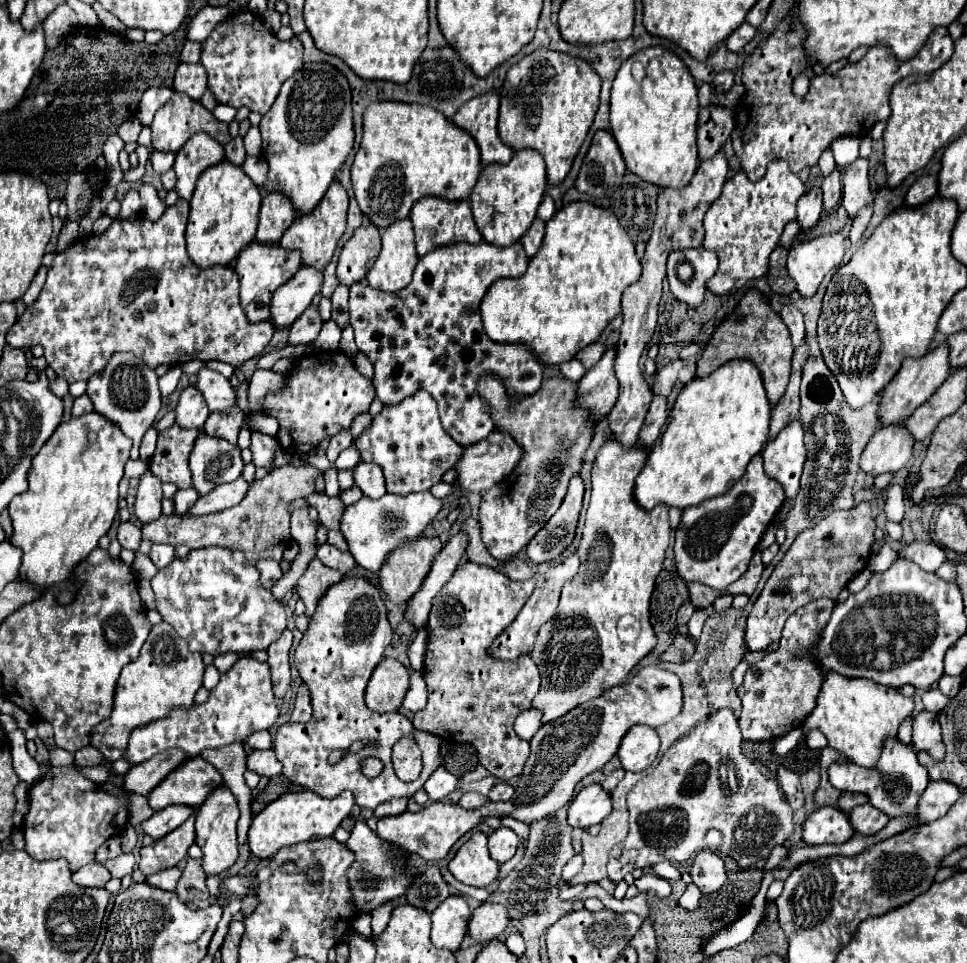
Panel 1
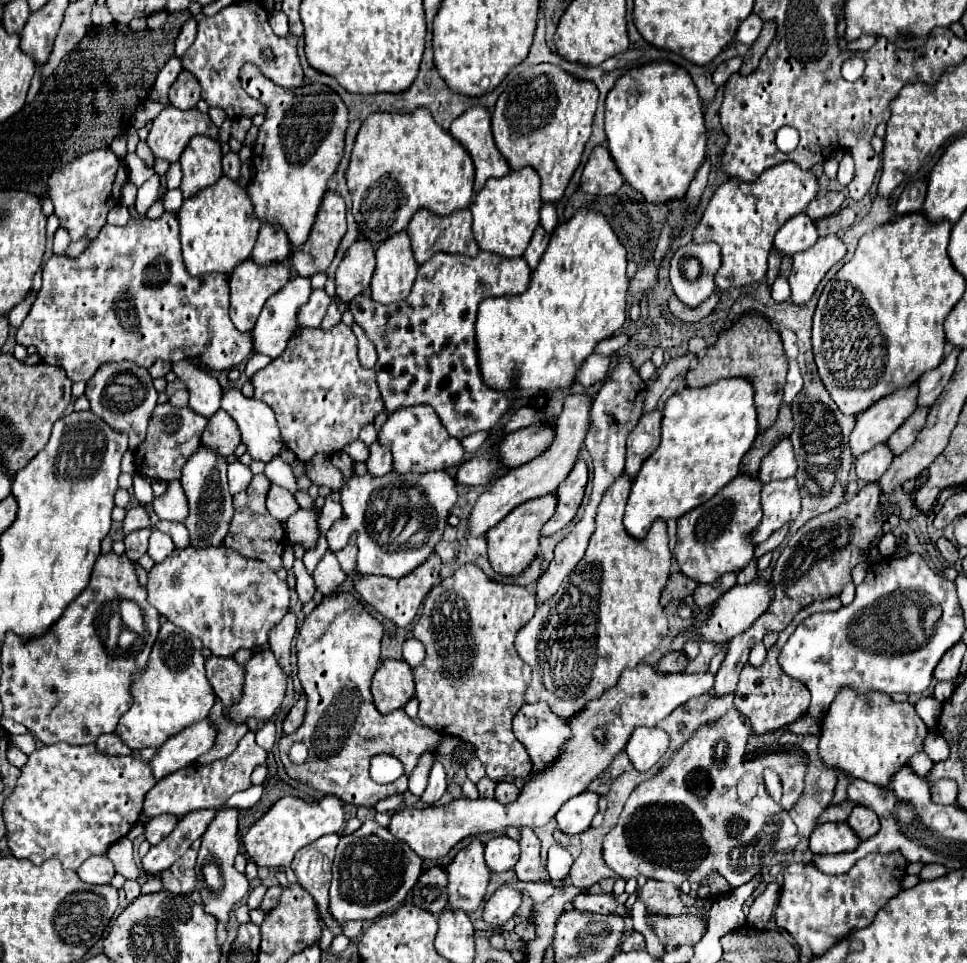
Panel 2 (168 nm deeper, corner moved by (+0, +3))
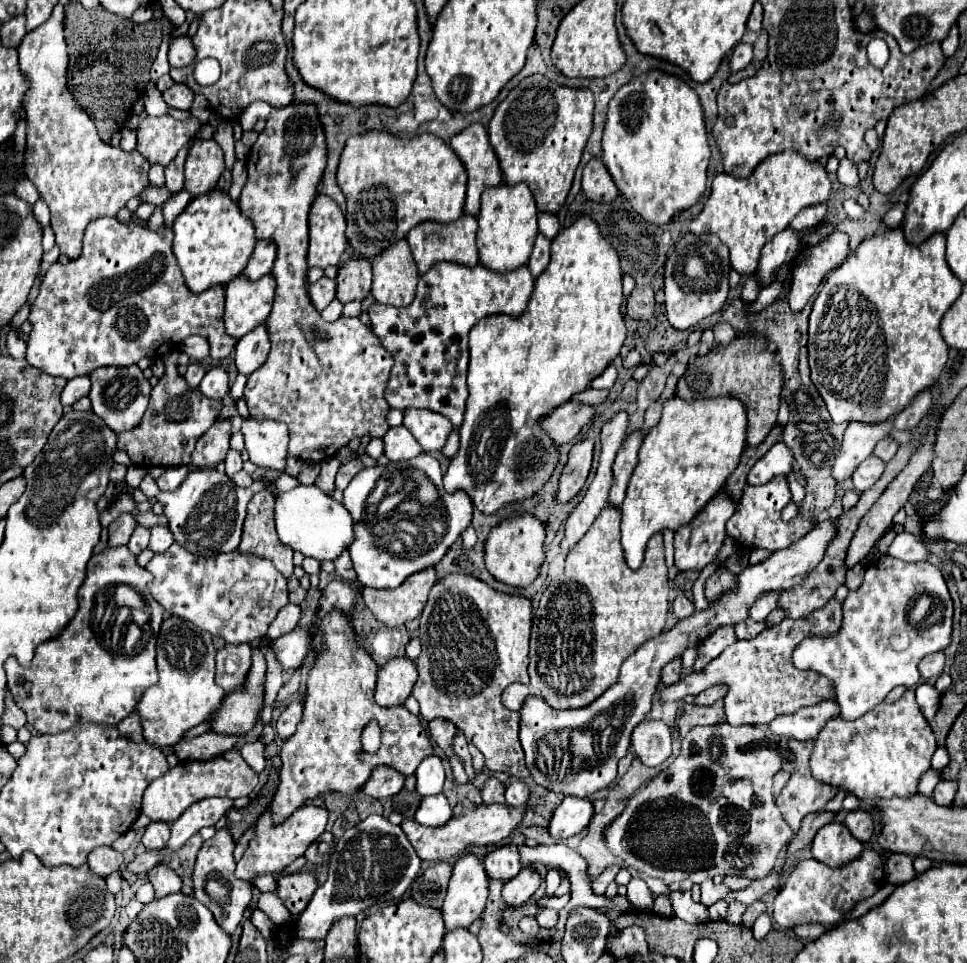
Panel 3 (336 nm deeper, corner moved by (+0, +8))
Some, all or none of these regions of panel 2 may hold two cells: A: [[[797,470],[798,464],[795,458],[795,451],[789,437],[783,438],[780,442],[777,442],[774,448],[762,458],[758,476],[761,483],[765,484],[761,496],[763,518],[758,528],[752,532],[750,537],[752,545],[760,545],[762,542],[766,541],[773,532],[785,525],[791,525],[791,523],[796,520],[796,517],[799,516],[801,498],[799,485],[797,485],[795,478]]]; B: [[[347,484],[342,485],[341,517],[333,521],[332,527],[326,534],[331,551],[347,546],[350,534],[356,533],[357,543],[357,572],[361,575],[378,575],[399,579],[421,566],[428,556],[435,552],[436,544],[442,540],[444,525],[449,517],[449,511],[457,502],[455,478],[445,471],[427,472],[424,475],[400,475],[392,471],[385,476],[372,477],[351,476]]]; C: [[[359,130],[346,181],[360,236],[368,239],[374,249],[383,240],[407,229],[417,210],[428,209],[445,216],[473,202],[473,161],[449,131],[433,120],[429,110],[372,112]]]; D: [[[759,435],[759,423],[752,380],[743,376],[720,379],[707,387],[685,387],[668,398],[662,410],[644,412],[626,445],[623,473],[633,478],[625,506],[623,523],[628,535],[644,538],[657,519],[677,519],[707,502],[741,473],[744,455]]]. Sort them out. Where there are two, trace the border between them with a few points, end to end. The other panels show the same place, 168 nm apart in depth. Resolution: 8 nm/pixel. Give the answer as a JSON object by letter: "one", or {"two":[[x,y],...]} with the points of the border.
{"A":{"two":[[794,478],[768,481],[765,484]]},"B":"one","C":"one","D":{"two":[[661,410],[662,419],[659,444],[641,464],[633,479]]}}

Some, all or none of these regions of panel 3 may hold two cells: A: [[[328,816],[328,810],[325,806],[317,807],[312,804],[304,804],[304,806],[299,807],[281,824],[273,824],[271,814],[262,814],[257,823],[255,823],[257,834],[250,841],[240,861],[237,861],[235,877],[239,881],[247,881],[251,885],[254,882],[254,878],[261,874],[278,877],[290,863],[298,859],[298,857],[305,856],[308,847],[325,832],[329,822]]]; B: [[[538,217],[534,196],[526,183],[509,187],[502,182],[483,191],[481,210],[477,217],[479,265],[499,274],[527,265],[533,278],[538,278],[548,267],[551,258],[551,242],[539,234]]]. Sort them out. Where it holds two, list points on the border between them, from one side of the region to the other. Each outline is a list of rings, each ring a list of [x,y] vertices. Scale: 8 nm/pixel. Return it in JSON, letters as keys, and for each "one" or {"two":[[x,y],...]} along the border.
{"A":"one","B":{"two":[[538,233],[535,236],[527,264]]}}

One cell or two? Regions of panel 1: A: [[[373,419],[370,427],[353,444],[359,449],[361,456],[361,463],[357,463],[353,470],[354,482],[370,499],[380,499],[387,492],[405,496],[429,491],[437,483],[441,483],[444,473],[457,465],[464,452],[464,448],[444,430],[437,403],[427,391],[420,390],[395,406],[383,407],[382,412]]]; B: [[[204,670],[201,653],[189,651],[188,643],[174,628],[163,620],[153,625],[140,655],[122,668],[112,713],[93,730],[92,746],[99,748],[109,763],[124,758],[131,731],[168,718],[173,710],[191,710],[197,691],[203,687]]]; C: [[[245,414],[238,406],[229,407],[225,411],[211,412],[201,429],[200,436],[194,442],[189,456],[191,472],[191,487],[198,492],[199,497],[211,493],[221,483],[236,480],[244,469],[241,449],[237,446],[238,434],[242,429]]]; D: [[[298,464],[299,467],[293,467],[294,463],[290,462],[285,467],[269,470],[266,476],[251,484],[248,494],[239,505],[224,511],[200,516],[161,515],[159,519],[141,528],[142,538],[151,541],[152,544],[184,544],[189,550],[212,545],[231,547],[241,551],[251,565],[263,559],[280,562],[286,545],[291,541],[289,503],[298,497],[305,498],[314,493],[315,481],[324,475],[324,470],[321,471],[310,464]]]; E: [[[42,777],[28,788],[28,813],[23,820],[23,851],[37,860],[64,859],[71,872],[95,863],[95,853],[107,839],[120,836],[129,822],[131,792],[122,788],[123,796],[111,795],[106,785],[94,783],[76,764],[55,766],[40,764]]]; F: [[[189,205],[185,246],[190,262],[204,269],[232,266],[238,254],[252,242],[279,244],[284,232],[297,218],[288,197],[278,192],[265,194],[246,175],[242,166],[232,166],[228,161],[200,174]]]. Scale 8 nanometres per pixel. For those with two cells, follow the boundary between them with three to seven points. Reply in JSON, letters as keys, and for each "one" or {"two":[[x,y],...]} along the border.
{"A":{"two":[[361,461],[373,461],[381,469],[387,491]]},"B":"one","C":{"two":[[201,432],[224,438],[236,446]]},"D":"one","E":"one","F":{"two":[[264,193],[258,211],[258,221],[254,235],[255,241]]}}

